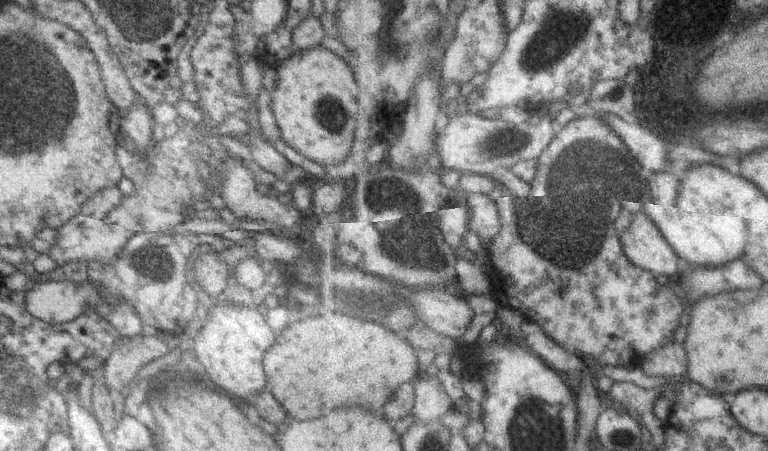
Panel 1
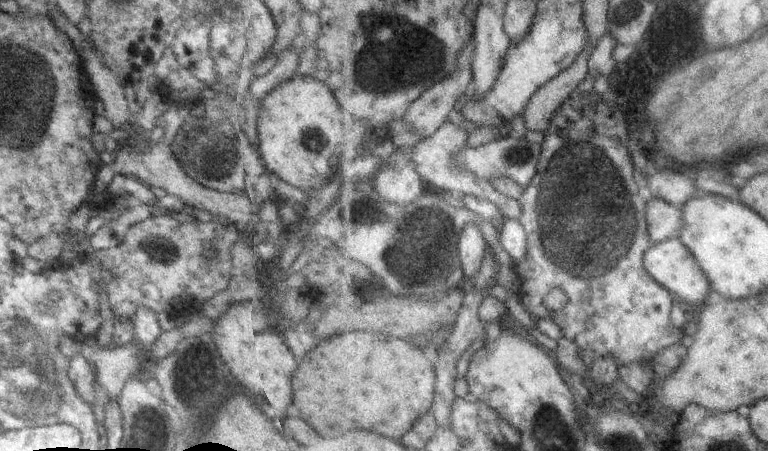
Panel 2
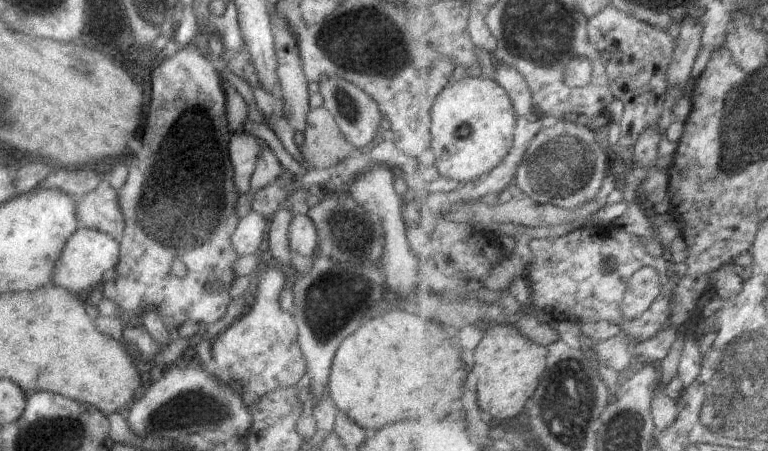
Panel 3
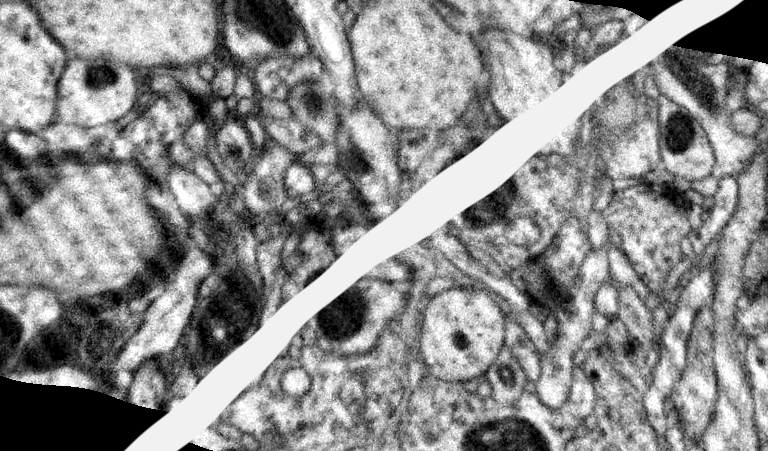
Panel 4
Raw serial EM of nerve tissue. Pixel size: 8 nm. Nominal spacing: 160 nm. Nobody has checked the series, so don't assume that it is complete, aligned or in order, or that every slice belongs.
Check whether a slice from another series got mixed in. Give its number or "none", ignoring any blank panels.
none

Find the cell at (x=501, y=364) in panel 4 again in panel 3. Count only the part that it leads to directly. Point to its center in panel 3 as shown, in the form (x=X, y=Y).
(x=513, y=82)

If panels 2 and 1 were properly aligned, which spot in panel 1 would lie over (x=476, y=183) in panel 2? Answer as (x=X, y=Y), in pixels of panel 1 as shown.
(x=490, y=167)

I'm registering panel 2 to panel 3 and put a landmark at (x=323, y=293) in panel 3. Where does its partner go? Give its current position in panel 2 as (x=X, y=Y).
(x=446, y=309)

